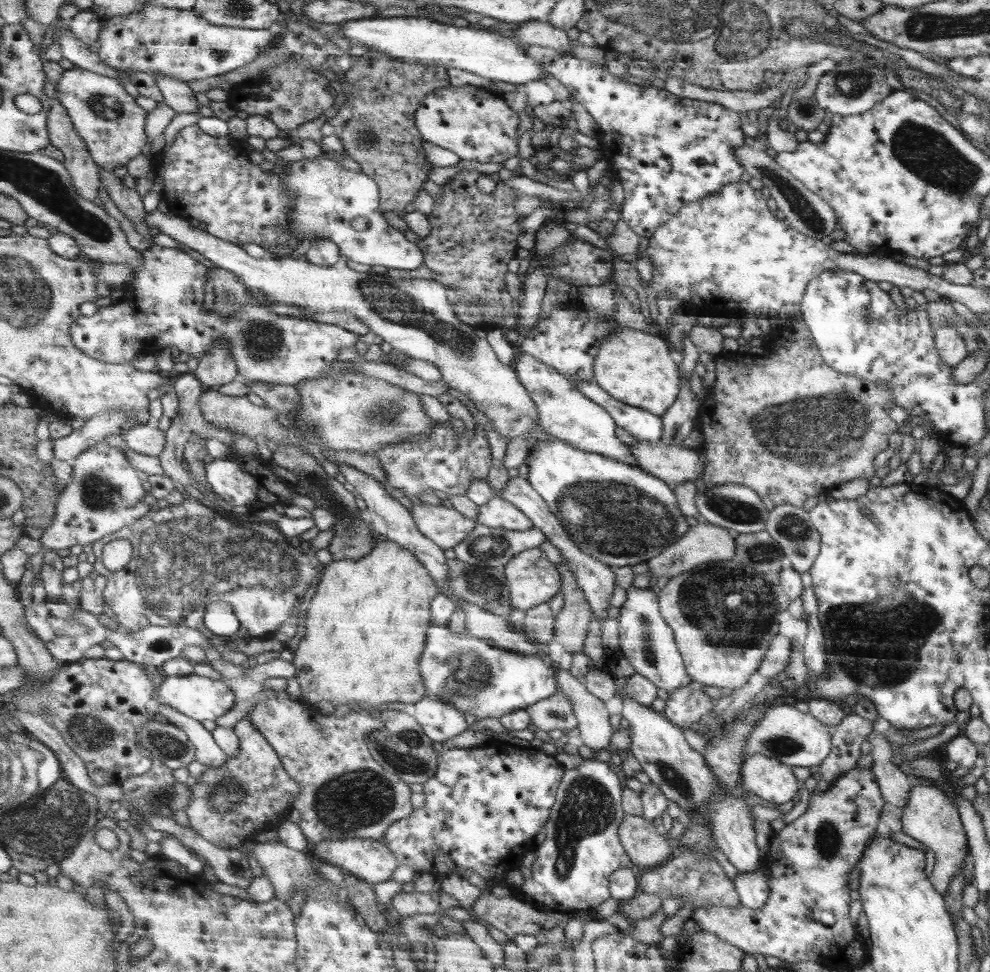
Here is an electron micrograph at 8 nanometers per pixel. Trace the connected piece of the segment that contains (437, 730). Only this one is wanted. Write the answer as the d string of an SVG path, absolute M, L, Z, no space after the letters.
M425 696L410 707L413 718L422 726L425 736L434 743L442 743L471 728L460 713L449 702L438 697Z

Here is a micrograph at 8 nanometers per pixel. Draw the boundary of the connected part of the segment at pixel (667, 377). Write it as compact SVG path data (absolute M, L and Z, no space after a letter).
M626 328L626 330L618 330L614 334L610 334L605 339L605 344L600 348L599 355L595 363L594 380L602 387L610 396L630 404L638 406L638 408L646 409L652 414L662 416L668 411L668 408L675 404L678 398L678 384L682 383L678 376L678 366L672 362L670 358L670 350L666 346L664 340L656 338L654 331L639 331L636 329Z

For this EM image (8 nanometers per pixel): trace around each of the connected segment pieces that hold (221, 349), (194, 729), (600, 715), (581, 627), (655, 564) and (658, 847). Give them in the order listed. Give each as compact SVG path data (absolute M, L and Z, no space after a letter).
M220 340L217 348L199 364L194 374L207 387L231 383L241 378L240 368L231 356L229 343Z
M157 697L154 699L158 703L160 714L166 716L171 723L186 730L192 742L197 746L197 760L202 765L214 767L214 769L222 769L227 766L231 757L221 748L213 732L210 732L202 722L160 703Z
M559 667L556 670L556 677L558 677L560 693L567 694L573 702L583 745L596 752L609 750L614 732L604 702L589 694L587 686L581 684L569 671Z
M556 563L555 566L562 576L560 590L564 594L564 604L562 610L554 615L552 642L559 642L566 652L571 654L583 652L586 630L592 622L593 612L570 567L567 564Z
M698 523L686 530L674 544L670 544L660 554L646 562L653 579L664 578L664 576L671 579L706 562L730 560L734 558L734 554L736 554L736 542L728 530L710 523Z
M625 814L618 832L638 873L654 869L669 860L668 842L643 816Z

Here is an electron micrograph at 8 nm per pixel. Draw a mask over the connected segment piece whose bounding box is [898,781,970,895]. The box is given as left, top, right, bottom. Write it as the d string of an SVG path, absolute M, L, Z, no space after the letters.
M916 781L908 793L906 805L900 810L899 817L906 836L931 848L935 854L935 865L931 876L932 884L946 895L948 887L956 878L955 873L964 868L966 858L970 853L966 852L966 836L958 818L958 811L952 798L944 794L940 787L927 781Z

